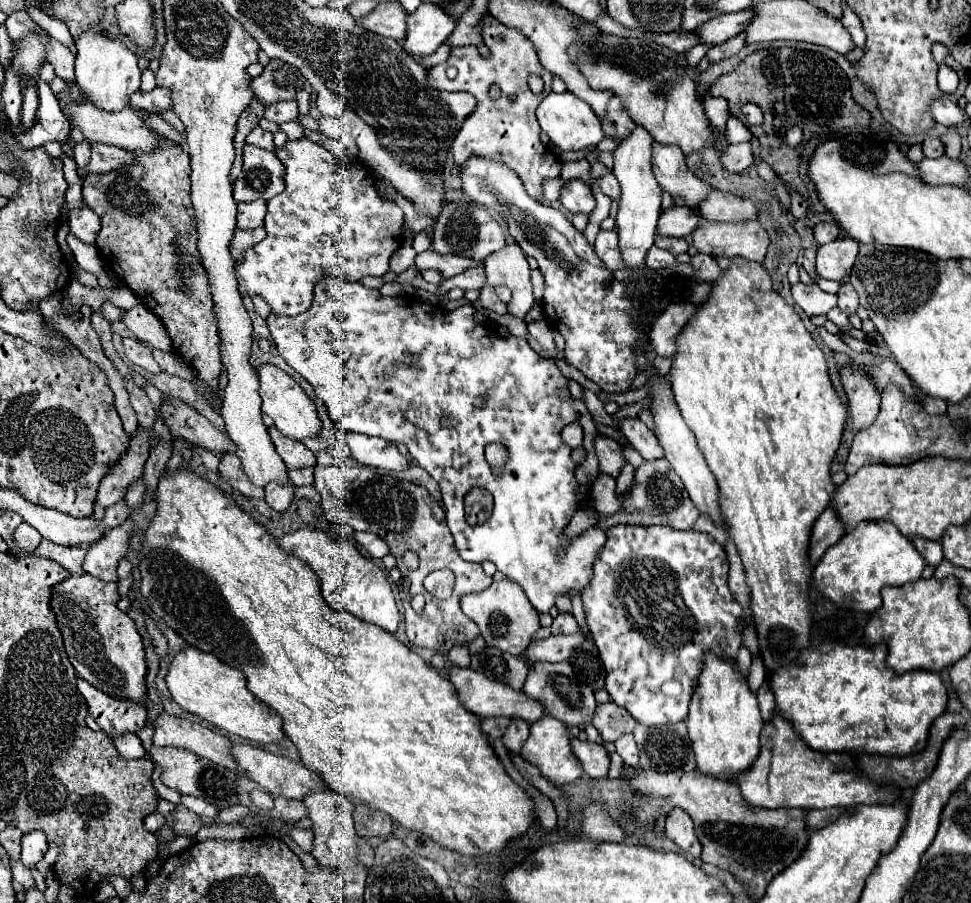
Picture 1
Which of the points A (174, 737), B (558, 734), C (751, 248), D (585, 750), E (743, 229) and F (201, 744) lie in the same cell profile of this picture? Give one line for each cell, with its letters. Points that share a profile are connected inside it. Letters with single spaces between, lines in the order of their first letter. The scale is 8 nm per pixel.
A F
B
C E
D

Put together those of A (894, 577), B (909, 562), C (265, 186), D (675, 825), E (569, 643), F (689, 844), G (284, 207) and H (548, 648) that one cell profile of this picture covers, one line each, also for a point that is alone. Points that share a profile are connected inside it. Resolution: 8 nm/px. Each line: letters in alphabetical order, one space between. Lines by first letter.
A B
C
D F
E H
G

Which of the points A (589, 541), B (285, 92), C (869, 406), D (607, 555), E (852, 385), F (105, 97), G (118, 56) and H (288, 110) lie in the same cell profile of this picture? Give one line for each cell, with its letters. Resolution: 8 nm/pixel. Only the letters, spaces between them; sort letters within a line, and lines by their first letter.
A
B
C E
D
F G
H

